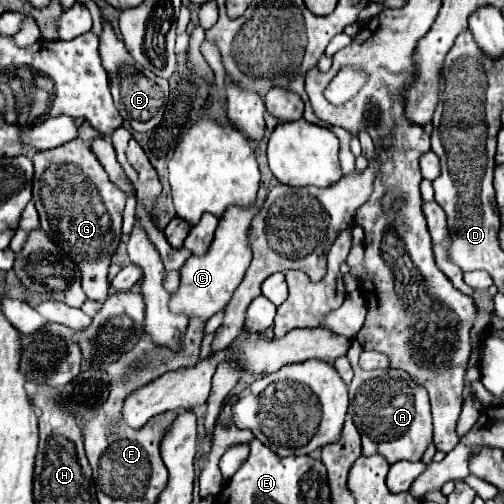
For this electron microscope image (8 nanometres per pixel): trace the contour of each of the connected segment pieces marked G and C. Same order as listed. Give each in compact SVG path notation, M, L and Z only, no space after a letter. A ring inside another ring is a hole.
M77 138L71 140L69 144L63 144L57 150L45 150L45 152L37 152L33 156L33 164L35 164L35 178L33 178L33 204L39 212L41 218L41 228L53 238L57 240L57 244L61 244L61 248L65 248L65 252L69 252L69 256L73 256L73 260L77 260L77 264L81 264L81 284L83 290L87 294L89 300L97 300L97 302L105 302L109 296L109 282L107 282L107 268L111 262L111 256L121 240L121 214L123 214L123 206L125 206L125 194L115 188L109 178L105 168L101 166L101 162L97 160L97 156L91 150L91 144ZM65 166L77 166L79 172L75 170L65 170ZM47 170L61 170L61 176L57 178L43 178L43 174Z
M229 206L219 220L219 226L215 230L215 238L209 246L209 250L203 256L191 256L187 264L181 268L181 286L171 296L171 308L173 312L183 312L187 316L199 316L203 320L209 320L215 312L225 308L243 280L243 274L251 262L251 244L249 244L249 230L251 222L257 214L257 206Z

